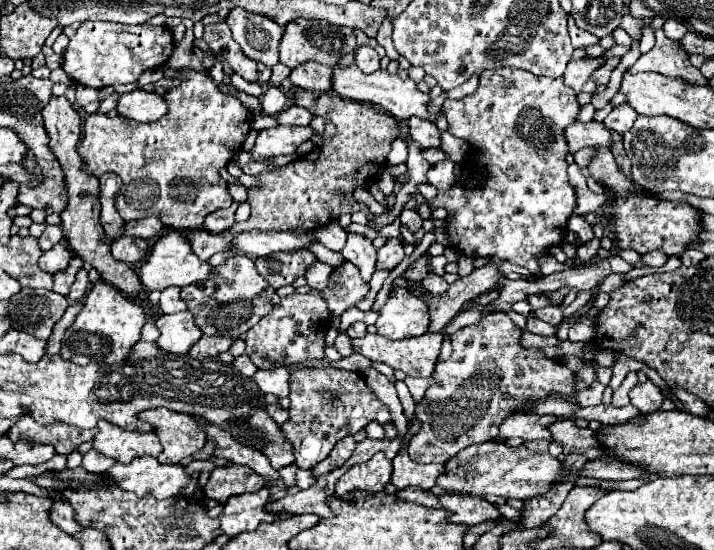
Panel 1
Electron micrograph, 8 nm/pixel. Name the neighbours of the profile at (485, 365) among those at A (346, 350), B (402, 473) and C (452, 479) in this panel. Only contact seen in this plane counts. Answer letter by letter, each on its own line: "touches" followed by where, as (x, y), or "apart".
A: apart
B: touches (418, 462)
C: touches (471, 444)

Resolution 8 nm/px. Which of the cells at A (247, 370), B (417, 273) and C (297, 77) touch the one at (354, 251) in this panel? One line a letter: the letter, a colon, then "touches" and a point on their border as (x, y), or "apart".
A: apart
B: apart
C: apart

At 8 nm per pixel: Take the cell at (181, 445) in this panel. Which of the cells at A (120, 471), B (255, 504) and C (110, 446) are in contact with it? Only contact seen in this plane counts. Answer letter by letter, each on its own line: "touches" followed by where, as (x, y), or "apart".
A: touches (166, 464)
B: apart
C: touches (160, 443)

